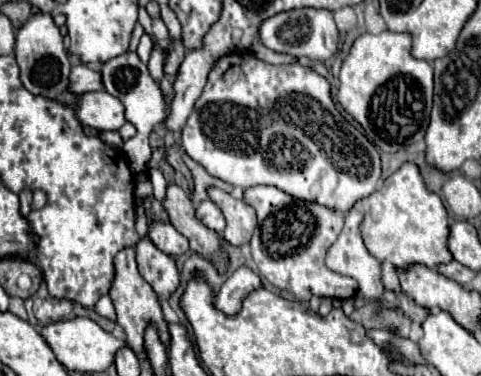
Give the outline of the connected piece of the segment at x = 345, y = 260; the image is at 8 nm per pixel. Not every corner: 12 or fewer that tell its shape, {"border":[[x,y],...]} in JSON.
{"border":[[362,211],[346,213],[326,265],[358,281],[358,297],[382,303],[380,261],[368,253],[358,225]]}

